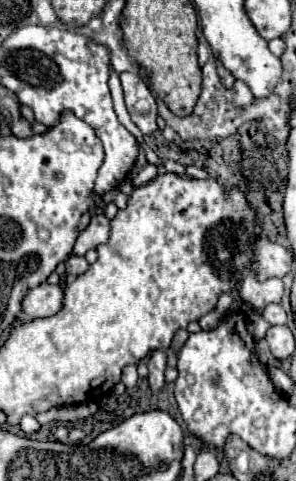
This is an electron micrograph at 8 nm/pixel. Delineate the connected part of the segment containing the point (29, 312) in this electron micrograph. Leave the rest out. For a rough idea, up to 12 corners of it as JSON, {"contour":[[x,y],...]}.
{"contour":[[40,284],[22,300],[19,322],[54,316],[64,290]]}

